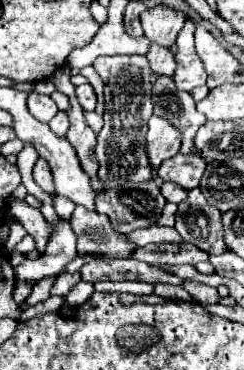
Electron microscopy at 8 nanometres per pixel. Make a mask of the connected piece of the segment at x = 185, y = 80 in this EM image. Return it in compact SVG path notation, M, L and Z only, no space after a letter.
M187 19L187 23L181 29L177 43L175 43L177 69L175 69L173 81L175 81L177 89L181 89L181 91L191 91L193 87L205 85L205 81L207 81L207 73L203 69L203 63L195 53L193 33L195 33L195 23L191 19Z

